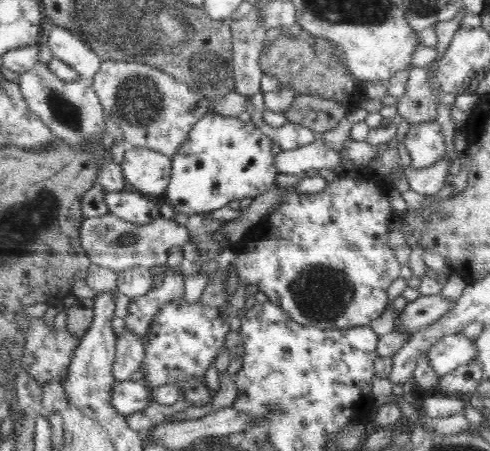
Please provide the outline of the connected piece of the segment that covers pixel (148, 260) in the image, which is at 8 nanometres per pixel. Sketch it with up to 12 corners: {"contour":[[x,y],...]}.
{"contour":[[109,214],[80,224],[89,260],[115,272],[165,265],[185,225]]}

